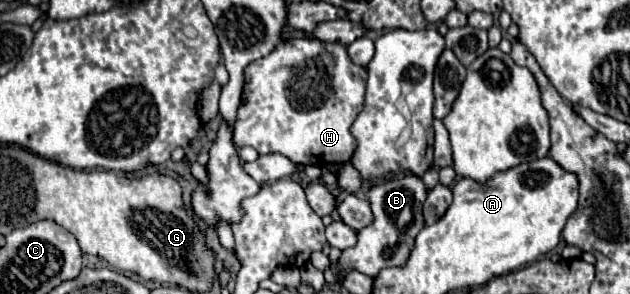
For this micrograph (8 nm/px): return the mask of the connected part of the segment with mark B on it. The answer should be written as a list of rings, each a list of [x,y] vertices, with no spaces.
[[[414,174],[390,176],[380,184],[374,184],[368,190],[368,202],[370,202],[374,220],[372,224],[368,224],[358,232],[356,246],[342,252],[338,260],[340,276],[344,276],[348,270],[360,270],[370,278],[374,278],[382,268],[402,266],[406,262],[410,248],[414,246],[416,234],[424,226],[424,216],[422,216],[424,200],[426,200],[426,186]]]

